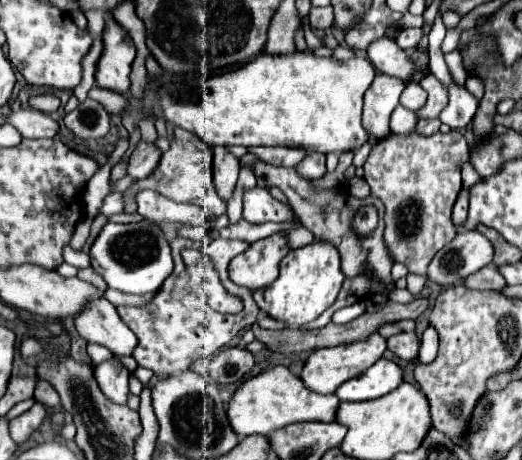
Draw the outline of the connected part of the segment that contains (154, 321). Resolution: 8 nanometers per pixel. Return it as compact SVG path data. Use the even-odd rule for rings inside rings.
M216 239L210 245L200 247L200 249L214 261L214 267L218 269L224 287L230 293L236 293L238 297L242 297L244 309L240 313L236 313L236 315L214 313L214 309L206 303L206 297L202 297L194 291L194 287L190 283L190 275L186 271L182 255L180 255L182 247L172 249L176 267L174 267L172 275L164 281L164 285L174 285L174 293L178 293L178 297L174 297L174 301L182 301L182 305L166 305L166 297L164 297L164 289L162 289L162 293L158 291L152 297L152 301L142 305L142 307L118 307L118 315L138 337L138 345L132 351L132 357L138 361L140 367L146 367L146 369L154 371L154 375L162 377L162 379L174 377L174 375L190 369L198 359L214 355L220 347L230 343L230 339L234 339L244 327L252 327L256 323L258 313L260 313L254 299L252 299L252 291L242 289L240 285L234 285L228 277L230 261L236 255L240 255L242 251L246 251L248 243L237 239ZM238 243L240 243L240 247L238 247ZM166 313L168 313L168 321L166 321ZM196 327L200 327L200 329L196 329Z

